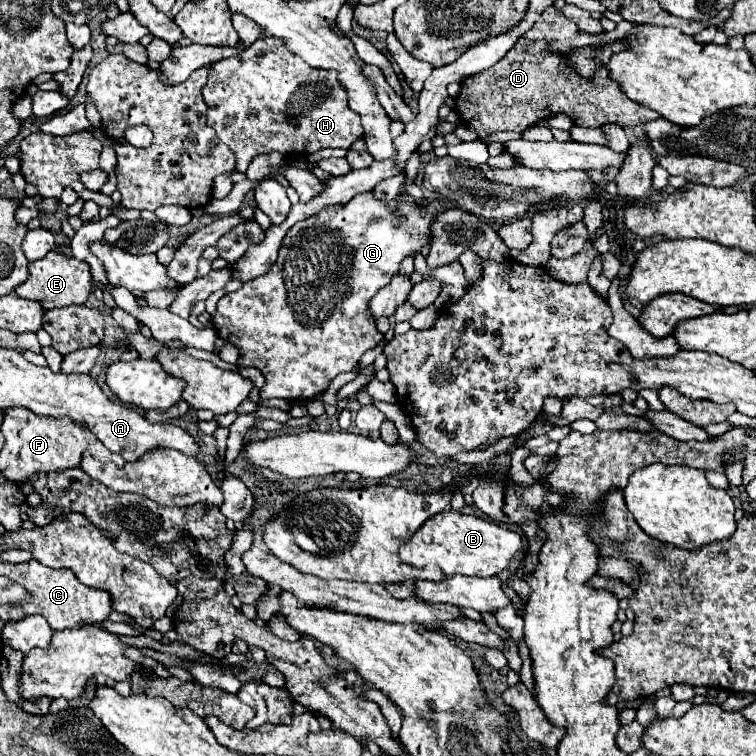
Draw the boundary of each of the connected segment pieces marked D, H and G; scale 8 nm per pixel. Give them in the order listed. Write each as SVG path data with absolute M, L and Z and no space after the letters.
M552 6L542 12L542 18L504 56L504 60L494 64L490 70L464 80L456 98L456 110L462 124L476 128L478 138L486 138L502 130L524 132L532 124L560 112L566 112L574 124L586 128L600 128L606 122L632 128L660 118L658 112L650 112L648 108L628 100L624 92L620 92L620 88L616 88L616 84L604 76L602 66L598 68L594 80L582 80L570 66L568 56L548 50L544 38L556 38L556 34L578 34L578 28Z
M272 36L256 40L238 56L214 62L208 72L208 82L202 88L202 96L208 106L208 126L234 152L238 172L246 172L250 160L260 154L280 152L308 156L322 148L348 150L352 142L362 136L360 116L348 108L348 96L344 96L344 88L340 88L336 72L308 66L304 60L300 60L300 56L284 48L280 40L272 40Z
M372 192L356 196L348 204L340 204L340 208L324 208L320 216L294 224L286 232L278 260L264 276L220 298L212 316L214 328L222 340L240 350L240 368L254 366L264 374L266 382L260 388L262 400L284 398L292 404L304 404L326 392L328 384L340 372L358 372L360 356L376 348L384 338L374 326L368 302L392 280L406 256L414 256L414 252L428 246L430 224L438 212L444 212L444 204L436 200L420 202L412 196L398 196L394 204L386 204L376 200Z

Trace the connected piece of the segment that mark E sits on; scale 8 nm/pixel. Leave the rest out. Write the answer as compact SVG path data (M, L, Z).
M52 250L42 260L28 264L28 278L16 288L16 294L28 300L38 302L44 310L60 308L60 306L72 306L72 304L84 304L92 286L90 266L86 262L80 262L76 258L66 258L60 252Z

